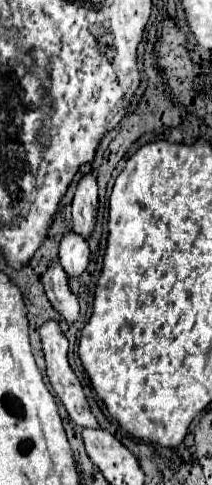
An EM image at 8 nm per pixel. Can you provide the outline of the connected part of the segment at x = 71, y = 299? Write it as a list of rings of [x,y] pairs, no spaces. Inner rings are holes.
[[[56,257],[54,263],[46,269],[44,277],[44,291],[52,303],[52,307],[56,311],[60,311],[62,319],[68,323],[74,323],[78,317],[78,299],[74,297],[70,285],[68,285],[68,275],[60,263],[60,259]]]

